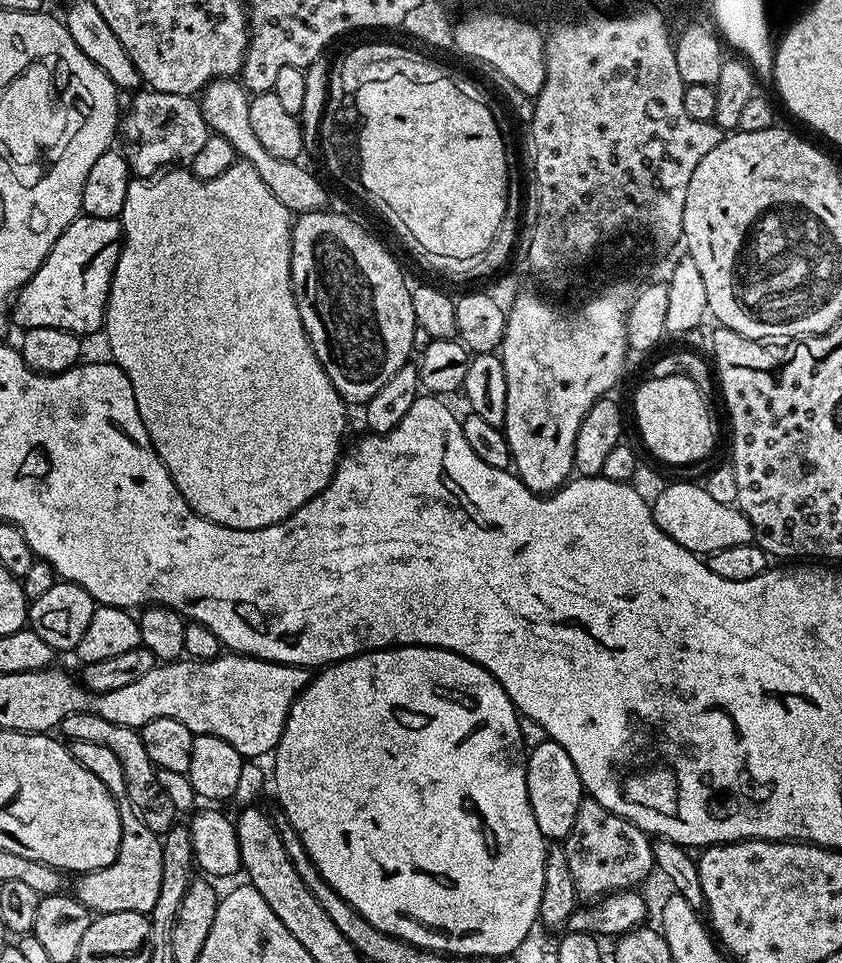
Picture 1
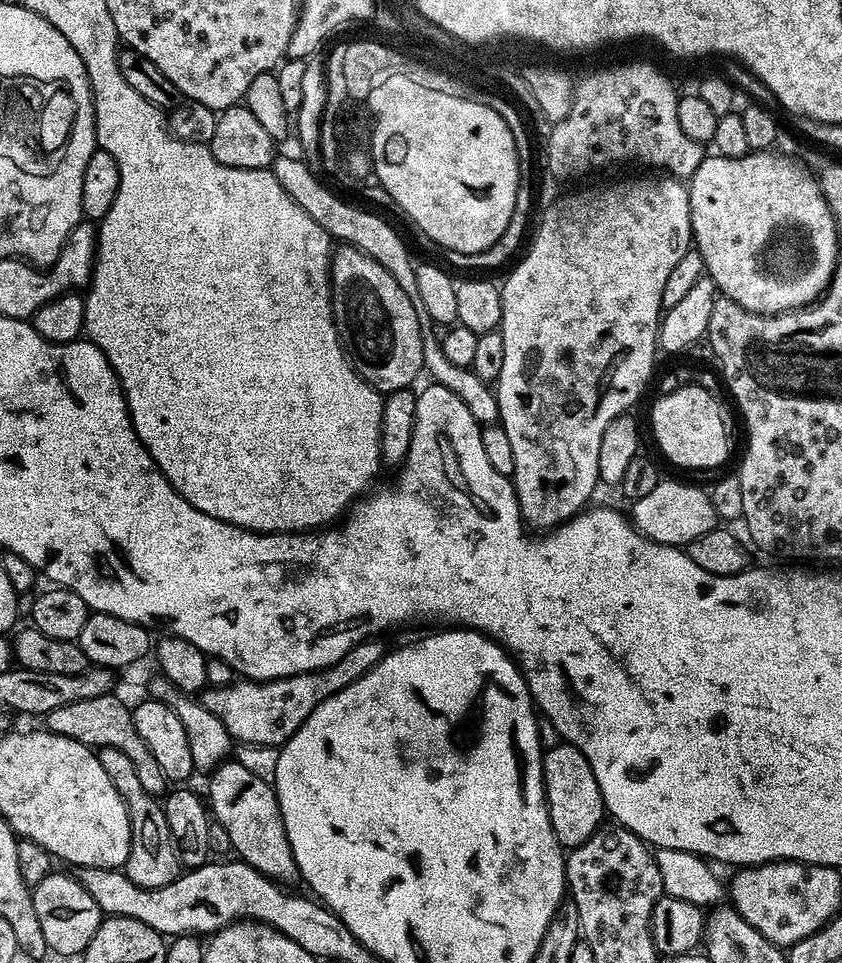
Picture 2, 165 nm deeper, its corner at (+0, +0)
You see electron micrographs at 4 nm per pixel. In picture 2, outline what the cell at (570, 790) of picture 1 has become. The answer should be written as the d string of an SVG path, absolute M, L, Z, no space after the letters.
M556 742L549 752L545 751L542 763L548 813L560 847L571 850L582 846L606 820L602 790L598 790L598 778L594 778L594 770L590 770L590 762L586 762L584 755L567 742Z

